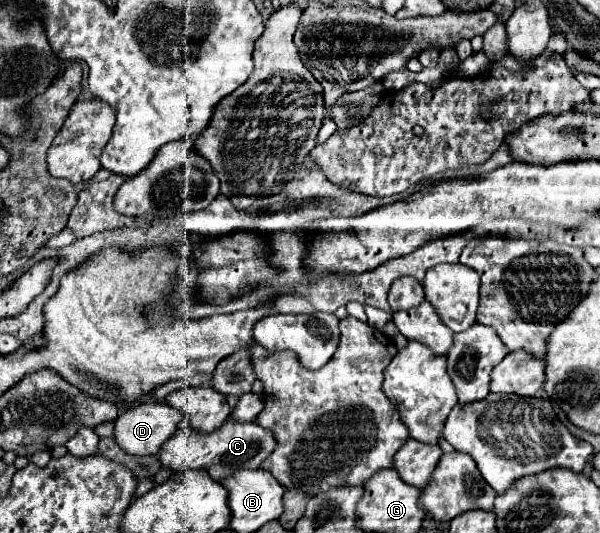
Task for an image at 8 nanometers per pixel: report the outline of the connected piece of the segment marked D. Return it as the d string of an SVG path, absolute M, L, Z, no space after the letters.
M141 403L123 411L115 421L115 441L129 455L155 455L161 445L179 429L183 413L165 403Z

